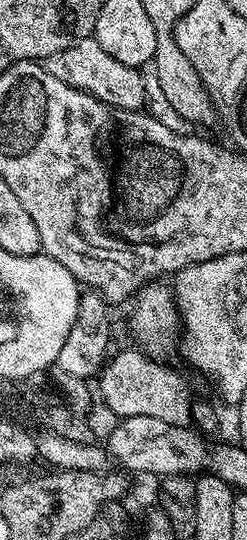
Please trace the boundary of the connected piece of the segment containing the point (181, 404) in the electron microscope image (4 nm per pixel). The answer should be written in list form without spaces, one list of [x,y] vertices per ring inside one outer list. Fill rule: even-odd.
[[[140,348],[121,349],[106,360],[104,369],[99,374],[101,397],[105,405],[114,413],[114,418],[151,415],[151,419],[163,419],[163,423],[189,425],[194,398],[189,398],[189,385],[181,373],[176,373],[161,359],[142,351]]]

